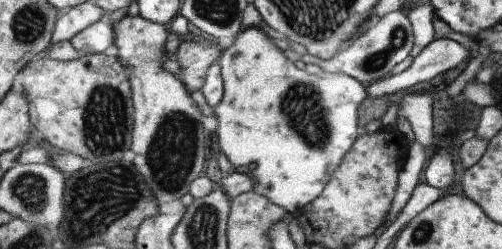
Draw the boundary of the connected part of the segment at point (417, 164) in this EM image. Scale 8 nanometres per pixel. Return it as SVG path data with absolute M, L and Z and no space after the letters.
M416 141L412 142L411 149L400 171L400 185L398 185L396 199L392 209L390 209L388 221L394 222L401 215L408 201L410 201L412 194L416 191L416 186L420 181L420 177L422 177L422 173L425 173L427 168L426 159L428 157L426 157L424 146Z

